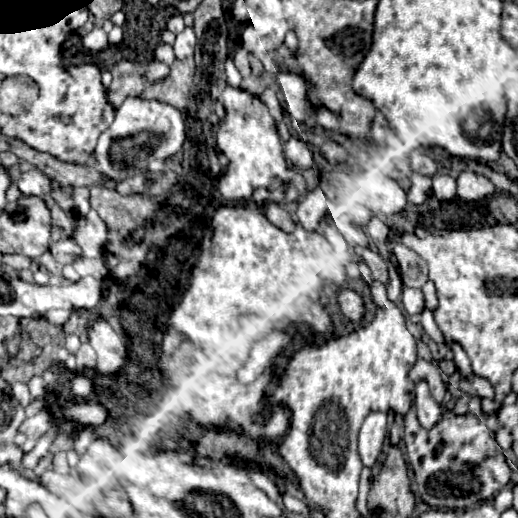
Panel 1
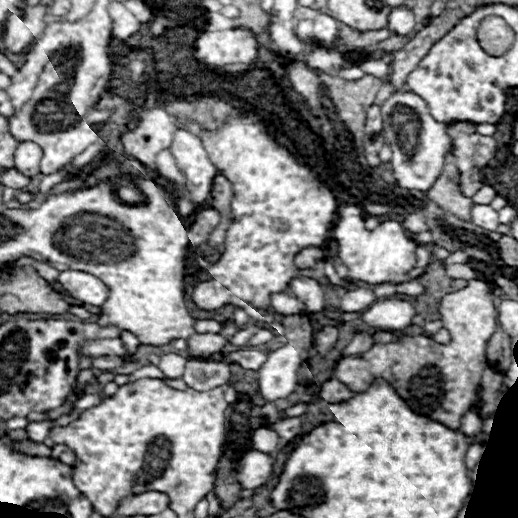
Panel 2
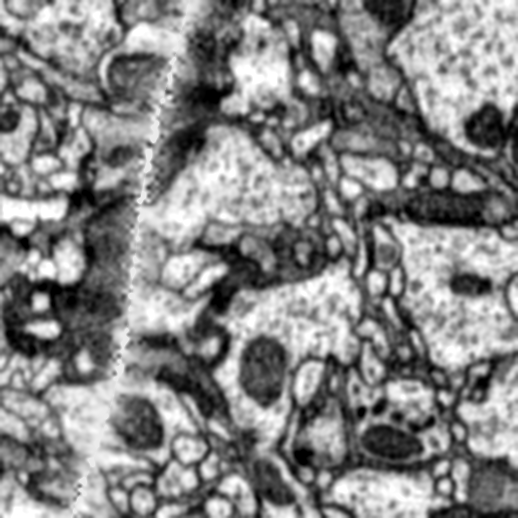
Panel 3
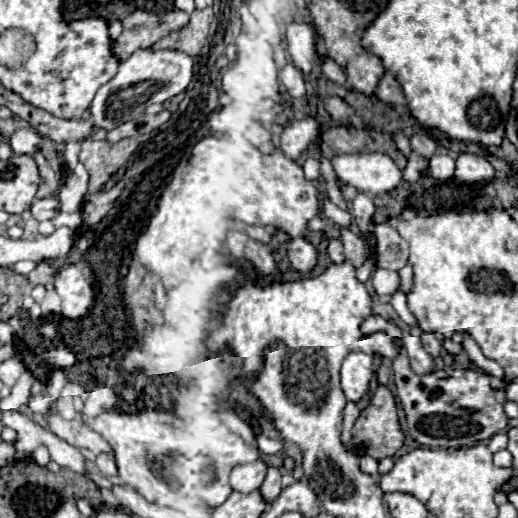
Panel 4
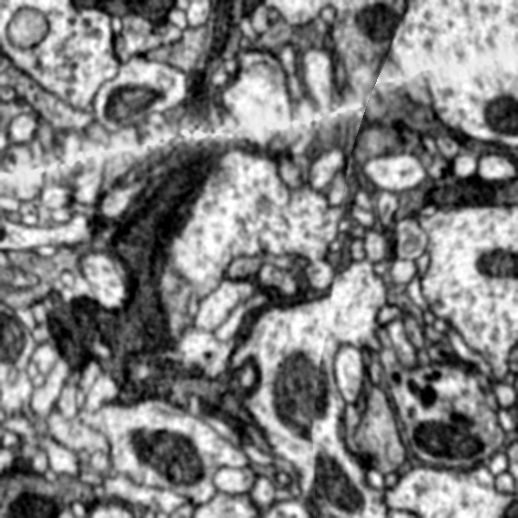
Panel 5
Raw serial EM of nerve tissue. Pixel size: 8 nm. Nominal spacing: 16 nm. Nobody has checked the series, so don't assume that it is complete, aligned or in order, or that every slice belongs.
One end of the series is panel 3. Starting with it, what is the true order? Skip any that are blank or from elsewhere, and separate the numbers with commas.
3, 1, 4, 5, 2

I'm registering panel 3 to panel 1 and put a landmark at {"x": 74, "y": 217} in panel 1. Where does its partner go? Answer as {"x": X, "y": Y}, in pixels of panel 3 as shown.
{"x": 61, "y": 131}

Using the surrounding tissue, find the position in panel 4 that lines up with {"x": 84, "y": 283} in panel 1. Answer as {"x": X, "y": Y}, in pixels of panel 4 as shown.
{"x": 58, "y": 235}

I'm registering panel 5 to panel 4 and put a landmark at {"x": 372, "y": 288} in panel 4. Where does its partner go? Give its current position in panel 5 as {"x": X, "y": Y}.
{"x": 389, "y": 279}

